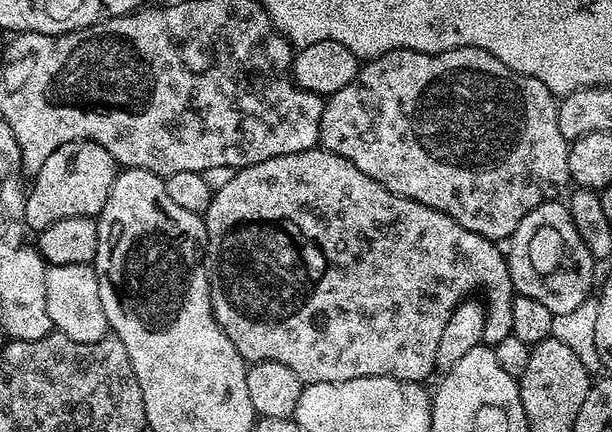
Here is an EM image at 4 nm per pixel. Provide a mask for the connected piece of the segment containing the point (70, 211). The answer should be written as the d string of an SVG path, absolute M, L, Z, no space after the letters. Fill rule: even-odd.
M92 140L65 142L65 146L53 150L53 154L45 158L45 166L34 173L35 185L32 188L30 185L26 193L24 225L38 234L53 226L53 222L61 222L65 218L98 217L109 198L116 175L115 159L105 146Z

